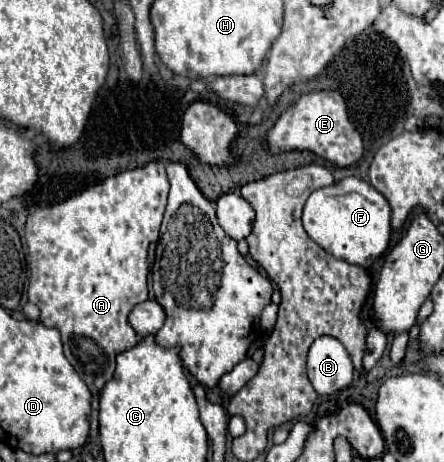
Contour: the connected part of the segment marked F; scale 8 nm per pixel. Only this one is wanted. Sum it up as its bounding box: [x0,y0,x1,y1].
[304,177,390,269]

